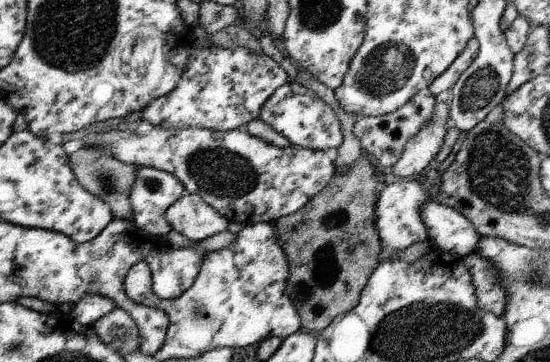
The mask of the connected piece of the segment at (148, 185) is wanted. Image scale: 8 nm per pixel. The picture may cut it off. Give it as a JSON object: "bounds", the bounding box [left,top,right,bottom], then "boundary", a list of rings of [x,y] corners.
{"bounds":[130,166,186,238],"boundary":[[[138,166],[136,178],[130,189],[130,202],[132,205],[133,222],[143,233],[162,238],[171,230],[166,218],[166,211],[179,198],[186,193],[185,186],[172,174],[149,166]]]}

